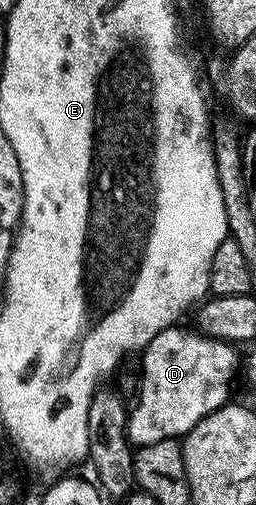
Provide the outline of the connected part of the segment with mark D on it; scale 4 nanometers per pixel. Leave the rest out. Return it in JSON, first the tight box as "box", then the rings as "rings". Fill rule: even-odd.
{"box":[126,327,240,447],"rings":[[[171,327],[160,331],[152,343],[141,350],[142,357],[142,386],[138,389],[138,406],[129,410],[130,422],[126,428],[126,434],[130,436],[131,446],[137,447],[148,443],[160,443],[160,439],[181,438],[200,419],[212,415],[220,406],[231,400],[230,388],[234,385],[234,376],[240,373],[240,357],[233,344],[229,341],[222,341],[220,338],[208,336],[193,328],[182,329],[183,327]]]}

